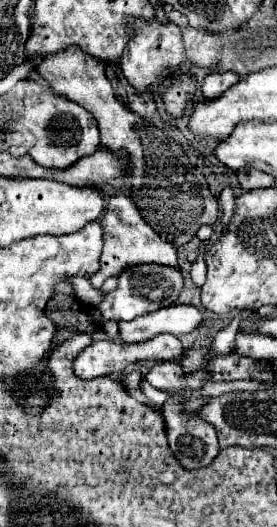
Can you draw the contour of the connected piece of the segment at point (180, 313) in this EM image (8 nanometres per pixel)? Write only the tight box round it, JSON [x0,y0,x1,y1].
[119,304,203,342]

